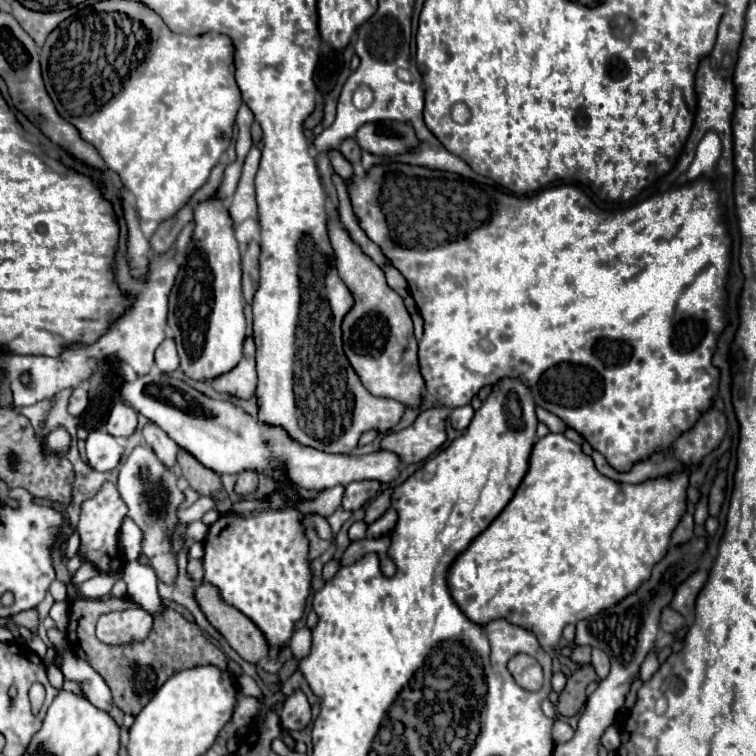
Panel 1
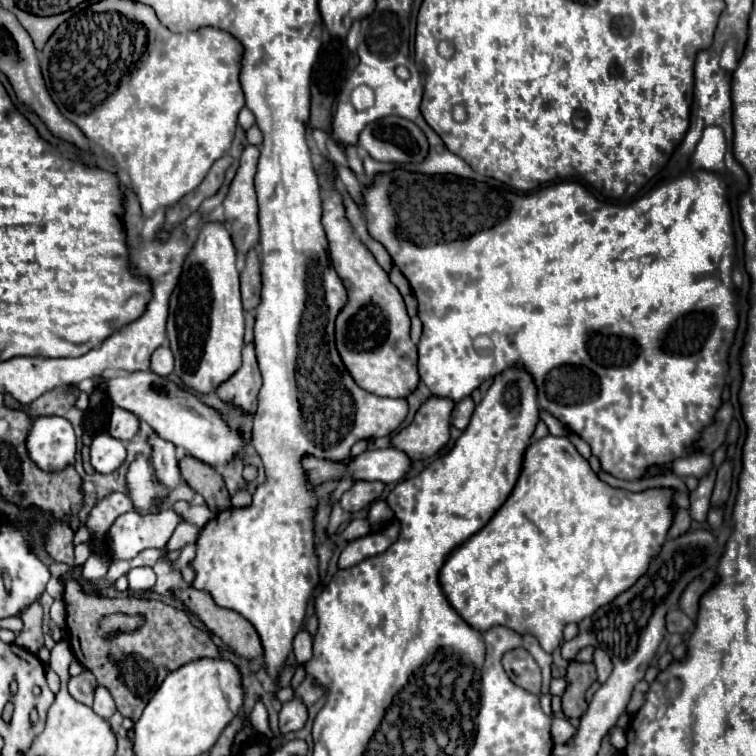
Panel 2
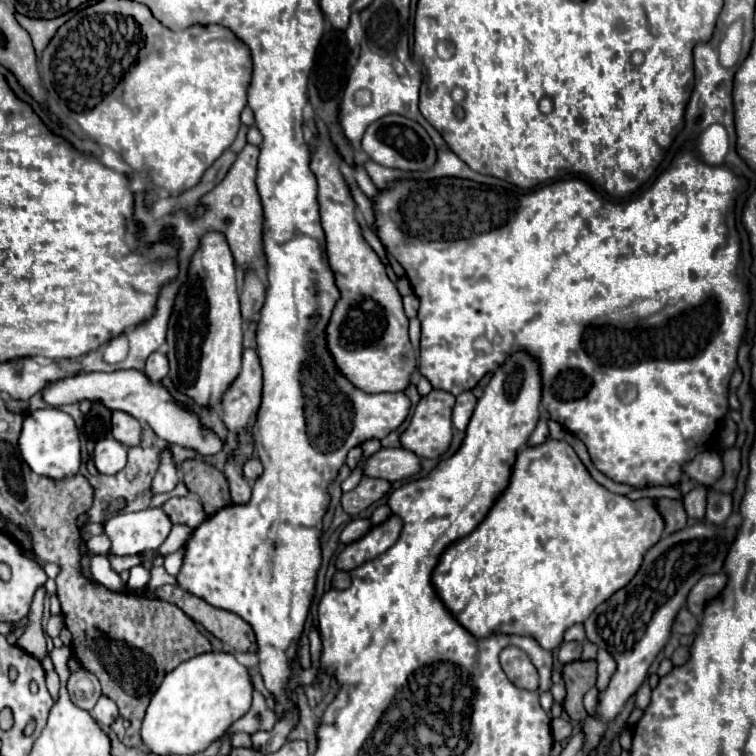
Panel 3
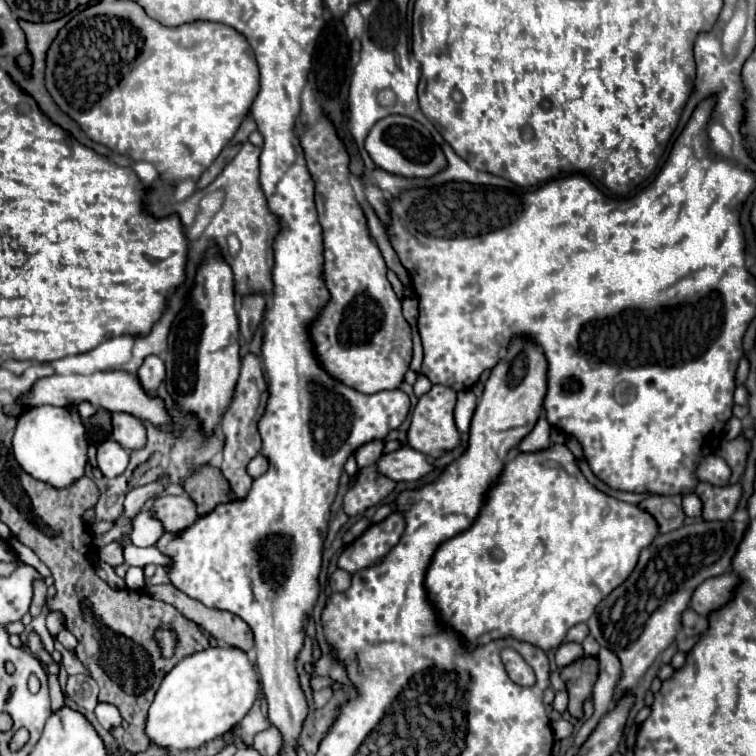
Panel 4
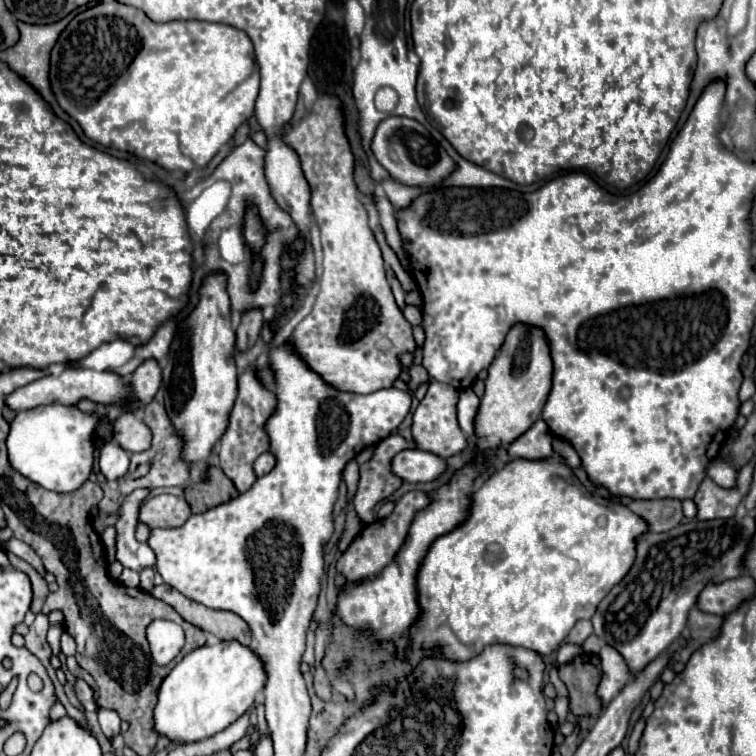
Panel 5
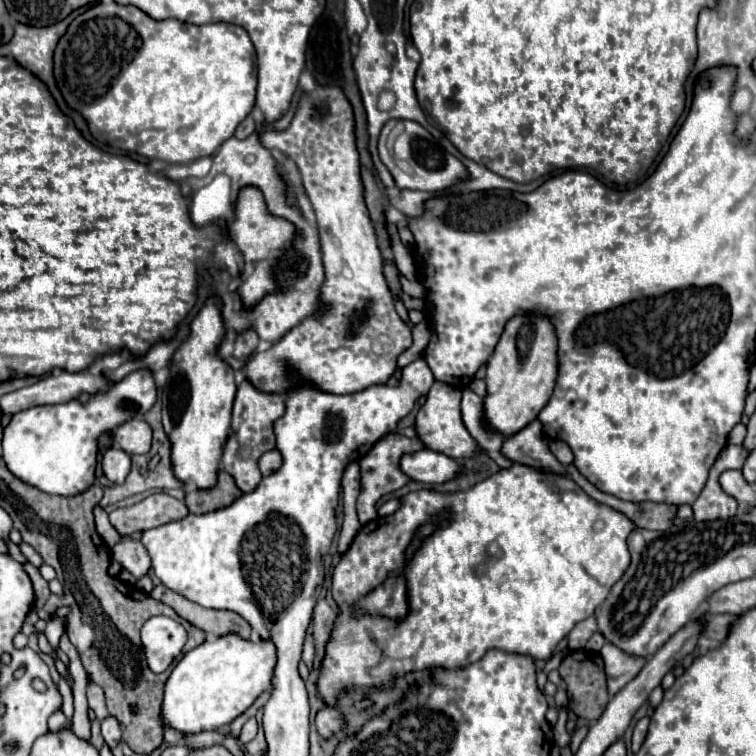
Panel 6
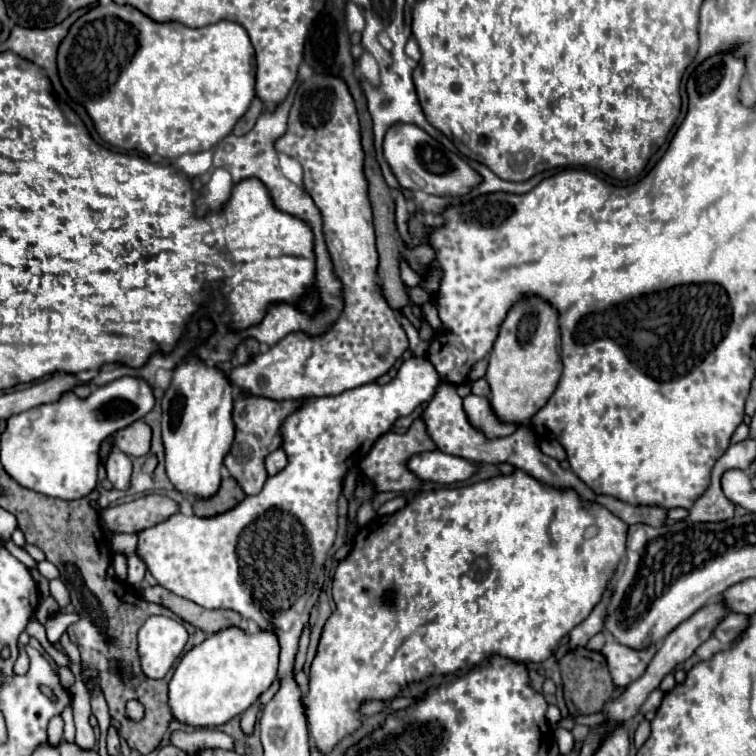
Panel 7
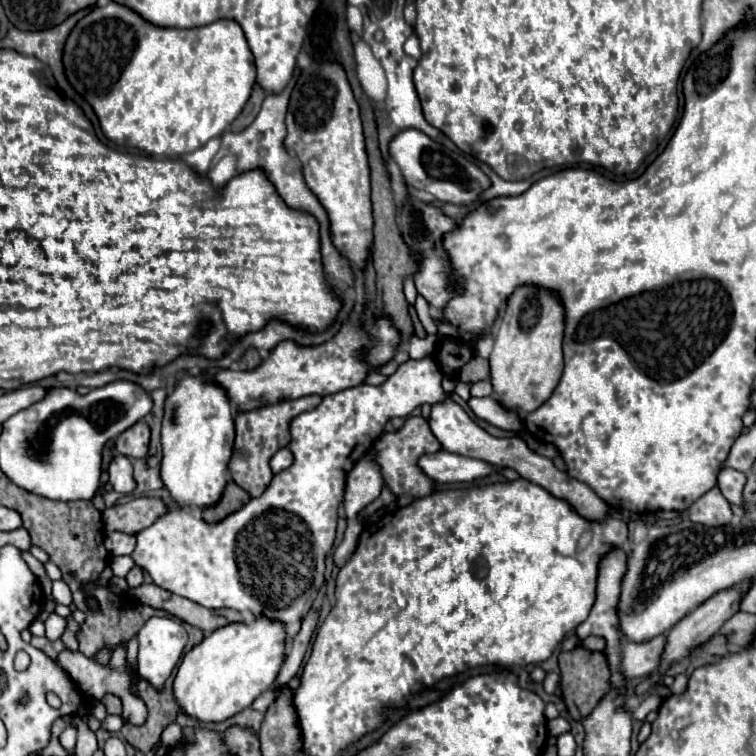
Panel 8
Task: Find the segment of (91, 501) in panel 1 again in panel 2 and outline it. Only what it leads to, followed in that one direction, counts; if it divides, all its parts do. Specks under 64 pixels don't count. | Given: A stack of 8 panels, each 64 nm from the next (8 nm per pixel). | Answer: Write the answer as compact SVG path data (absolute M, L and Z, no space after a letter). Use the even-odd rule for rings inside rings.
M110 492L108 496L100 498L92 510L88 512L88 518L84 522L86 530L90 532L90 542L108 554L108 534L114 524L114 520L120 514L126 514L132 510L132 502L124 492Z

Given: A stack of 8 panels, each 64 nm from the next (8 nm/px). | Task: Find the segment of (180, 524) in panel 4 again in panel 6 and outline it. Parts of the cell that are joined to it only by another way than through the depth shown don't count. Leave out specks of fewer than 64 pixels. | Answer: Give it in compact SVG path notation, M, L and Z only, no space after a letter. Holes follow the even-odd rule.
M160 492L148 496L146 500L134 506L112 510L110 522L124 536L134 534L138 530L150 530L162 524L170 524L172 520L182 520L186 514L188 510L182 500L176 500L170 494Z

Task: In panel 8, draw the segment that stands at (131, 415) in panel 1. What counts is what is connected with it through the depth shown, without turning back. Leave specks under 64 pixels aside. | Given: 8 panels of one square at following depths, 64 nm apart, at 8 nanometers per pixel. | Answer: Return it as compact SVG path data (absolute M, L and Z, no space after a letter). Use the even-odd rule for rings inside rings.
M144 420L136 422L128 432L122 432L116 438L116 450L128 458L142 458L148 454L148 442L150 442L150 428Z

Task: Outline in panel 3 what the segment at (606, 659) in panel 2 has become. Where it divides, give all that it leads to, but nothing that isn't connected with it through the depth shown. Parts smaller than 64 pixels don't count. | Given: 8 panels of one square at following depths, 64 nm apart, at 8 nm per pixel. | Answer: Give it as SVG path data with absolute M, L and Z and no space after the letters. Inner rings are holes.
M598 650L596 662L598 662L598 682L596 682L596 686L598 686L598 690L604 690L608 680L610 680L610 676L616 670L616 662L606 650Z

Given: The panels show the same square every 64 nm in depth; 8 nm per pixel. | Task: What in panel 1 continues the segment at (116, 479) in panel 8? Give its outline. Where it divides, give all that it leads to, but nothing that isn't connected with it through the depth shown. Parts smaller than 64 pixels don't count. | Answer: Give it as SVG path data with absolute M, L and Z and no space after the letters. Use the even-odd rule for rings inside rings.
M96 428L86 438L86 456L94 470L106 472L118 466L122 456L122 446L114 436L108 436L104 428Z

